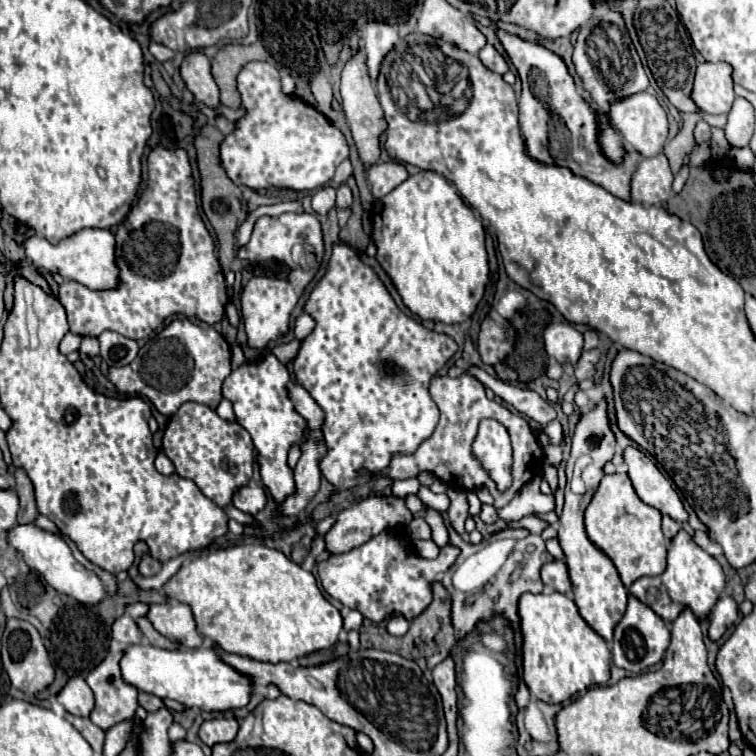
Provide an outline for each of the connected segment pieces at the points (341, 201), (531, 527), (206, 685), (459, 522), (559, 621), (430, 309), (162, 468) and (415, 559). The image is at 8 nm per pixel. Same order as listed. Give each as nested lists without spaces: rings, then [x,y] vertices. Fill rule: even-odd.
[[[341,184],[337,188],[337,208],[339,210],[349,210],[353,204],[353,196],[351,196],[351,190],[347,184]]]
[[[525,516],[521,520],[513,520],[513,522],[507,522],[507,528],[525,528],[529,530],[531,534],[541,534],[541,530],[547,526],[547,522],[543,522],[541,518],[537,516]]]
[[[209,642],[195,650],[163,650],[163,648],[155,648],[151,644],[133,644],[133,646],[125,648],[125,654],[123,654],[119,666],[121,666],[123,680],[129,682],[131,686],[141,688],[149,694],[155,694],[159,698],[177,700],[179,704],[183,704],[187,708],[193,708],[193,706],[201,708],[205,712],[227,712],[227,710],[245,708],[253,694],[253,678],[247,674],[241,674],[239,670],[235,670],[233,666],[223,662],[219,652]]]
[[[449,488],[449,490],[447,490],[447,496],[451,498],[449,524],[455,528],[455,532],[465,534],[465,518],[469,516],[467,492],[465,492],[465,490],[455,490],[455,488]]]
[[[561,592],[523,594],[519,598],[523,680],[531,696],[561,704],[577,692],[591,686],[603,686],[609,680],[609,650],[605,640],[579,616],[573,598]]]
[[[417,172],[373,208],[377,262],[391,278],[403,304],[421,320],[461,324],[469,320],[489,280],[485,230],[455,186],[437,172]]]
[[[163,452],[157,454],[157,458],[155,458],[155,468],[157,468],[161,474],[173,474],[173,472],[175,472],[175,466],[171,464],[171,460],[169,460]]]
[[[383,530],[379,536],[371,538],[351,552],[331,556],[325,562],[319,562],[319,578],[323,590],[339,600],[351,610],[359,610],[365,618],[381,622],[393,612],[401,612],[407,620],[419,616],[431,604],[431,582],[439,578],[455,562],[459,550],[453,546],[443,546],[435,560],[425,560],[413,554],[405,544],[397,544],[395,530]],[[399,598],[399,606],[395,604]]]

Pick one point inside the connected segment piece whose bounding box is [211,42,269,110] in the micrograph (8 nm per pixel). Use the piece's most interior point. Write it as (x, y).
(230, 59)

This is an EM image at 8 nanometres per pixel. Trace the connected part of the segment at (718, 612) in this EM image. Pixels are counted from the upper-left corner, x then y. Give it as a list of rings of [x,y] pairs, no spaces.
[[[719,598],[713,612],[711,612],[711,618],[709,618],[709,630],[707,630],[707,636],[709,640],[719,640],[723,636],[723,632],[727,630],[727,626],[731,622],[735,622],[739,616],[739,608],[735,604],[733,598]]]

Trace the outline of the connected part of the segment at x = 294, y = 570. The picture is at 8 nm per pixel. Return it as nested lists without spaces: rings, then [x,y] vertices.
[[[239,544],[203,554],[181,566],[181,570],[165,582],[163,594],[169,600],[183,602],[193,610],[201,636],[213,640],[229,654],[239,654],[261,662],[291,662],[315,650],[331,648],[343,628],[339,610],[323,598],[315,576],[297,566],[283,552],[263,544]]]

